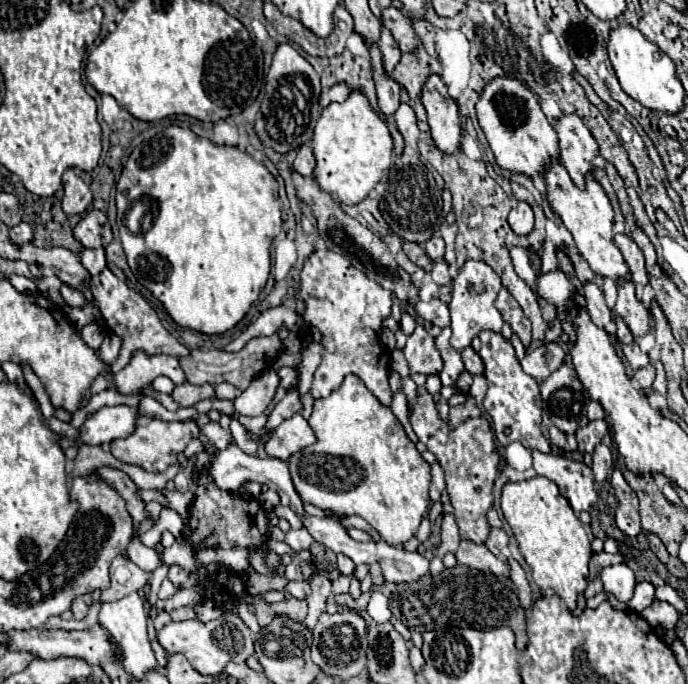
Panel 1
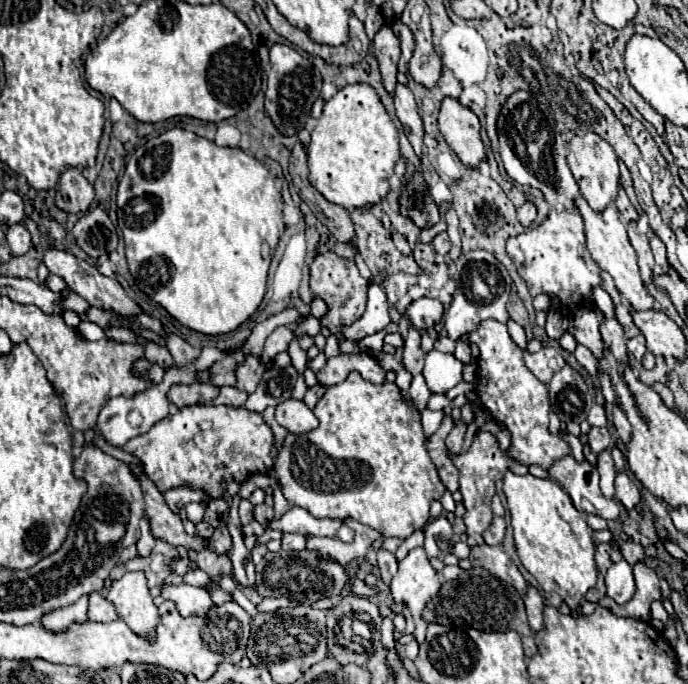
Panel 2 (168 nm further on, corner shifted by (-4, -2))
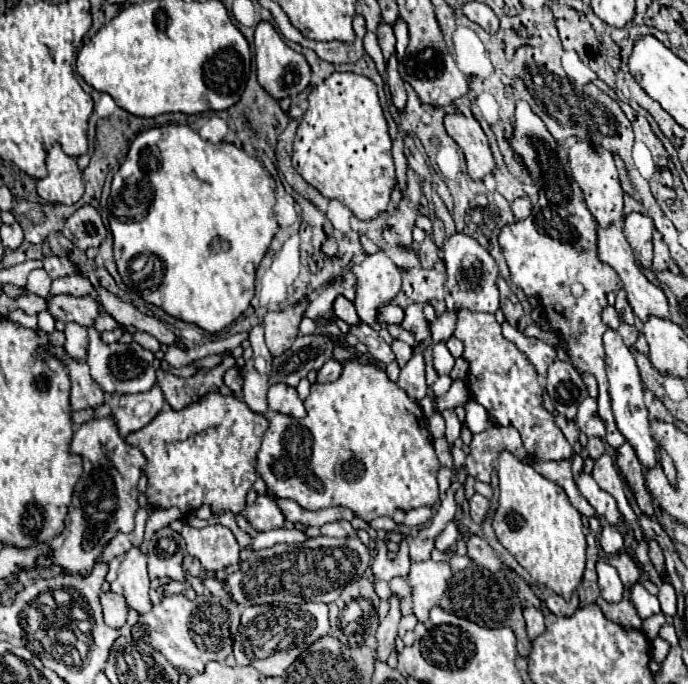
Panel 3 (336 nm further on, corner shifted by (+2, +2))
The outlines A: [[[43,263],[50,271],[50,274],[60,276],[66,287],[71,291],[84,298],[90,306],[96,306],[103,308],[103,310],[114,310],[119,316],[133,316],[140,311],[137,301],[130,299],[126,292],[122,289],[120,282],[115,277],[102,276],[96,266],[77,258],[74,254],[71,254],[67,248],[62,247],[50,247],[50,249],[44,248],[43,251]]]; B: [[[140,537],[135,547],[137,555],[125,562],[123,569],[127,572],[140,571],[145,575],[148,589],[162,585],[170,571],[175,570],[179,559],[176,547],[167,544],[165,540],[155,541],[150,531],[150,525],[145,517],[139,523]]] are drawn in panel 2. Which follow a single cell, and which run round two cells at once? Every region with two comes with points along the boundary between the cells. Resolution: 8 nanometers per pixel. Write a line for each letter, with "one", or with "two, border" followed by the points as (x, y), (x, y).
A: one
B: two, border (155, 541), (147, 555), (137, 555)

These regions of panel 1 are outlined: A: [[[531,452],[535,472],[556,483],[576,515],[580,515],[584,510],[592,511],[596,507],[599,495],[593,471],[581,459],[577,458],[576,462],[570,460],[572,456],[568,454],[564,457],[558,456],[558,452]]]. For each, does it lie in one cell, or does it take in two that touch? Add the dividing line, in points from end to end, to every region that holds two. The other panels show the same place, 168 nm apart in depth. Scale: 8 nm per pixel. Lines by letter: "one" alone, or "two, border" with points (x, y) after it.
A: one

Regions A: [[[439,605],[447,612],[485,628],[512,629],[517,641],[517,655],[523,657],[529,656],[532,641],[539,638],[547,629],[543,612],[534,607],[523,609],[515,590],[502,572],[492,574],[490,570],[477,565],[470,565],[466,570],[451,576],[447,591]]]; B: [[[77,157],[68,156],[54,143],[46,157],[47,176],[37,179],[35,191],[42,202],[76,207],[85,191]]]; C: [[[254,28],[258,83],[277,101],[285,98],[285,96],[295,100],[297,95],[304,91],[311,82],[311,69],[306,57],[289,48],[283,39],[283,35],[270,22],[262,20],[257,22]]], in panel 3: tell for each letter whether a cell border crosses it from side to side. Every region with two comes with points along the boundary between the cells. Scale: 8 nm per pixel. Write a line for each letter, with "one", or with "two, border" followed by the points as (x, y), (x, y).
A: two, border (523, 609), (522, 617), (526, 626), (527, 637), (531, 641)
B: one
C: one

